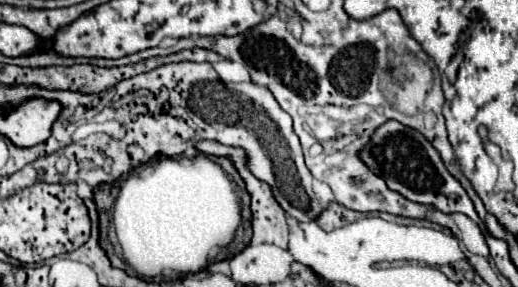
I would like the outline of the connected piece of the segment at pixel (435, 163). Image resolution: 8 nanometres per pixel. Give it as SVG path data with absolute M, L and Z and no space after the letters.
M389 119L387 123L379 125L373 133L365 151L365 165L379 177L385 179L391 191L397 191L405 199L413 203L433 205L443 213L465 213L465 203L469 203L467 191L461 183L445 169L437 149L415 129Z

